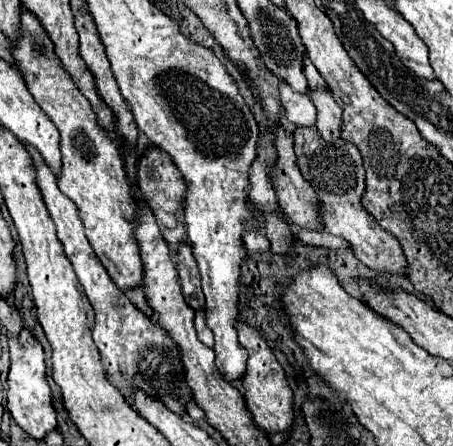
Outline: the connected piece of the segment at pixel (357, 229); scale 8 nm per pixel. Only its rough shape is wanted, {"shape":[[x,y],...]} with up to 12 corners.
{"shape":[[295,129],[325,229],[381,275],[407,275],[399,241],[361,205],[359,149]]}

